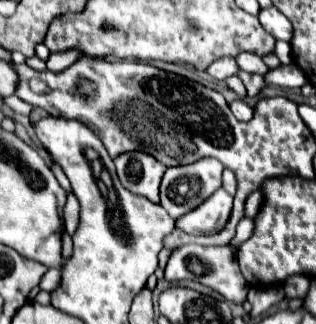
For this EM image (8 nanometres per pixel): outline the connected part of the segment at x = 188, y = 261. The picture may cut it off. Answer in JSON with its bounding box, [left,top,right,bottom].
[165,244,247,304]

